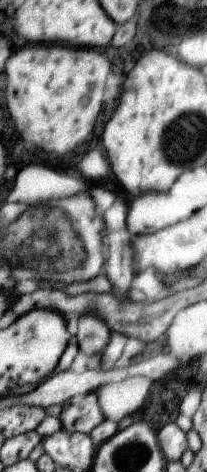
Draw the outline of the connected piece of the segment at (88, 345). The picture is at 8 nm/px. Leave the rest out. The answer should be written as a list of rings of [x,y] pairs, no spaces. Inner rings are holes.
[[[82,314],[77,318],[76,344],[86,356],[98,356],[108,342],[109,330],[100,318]]]

